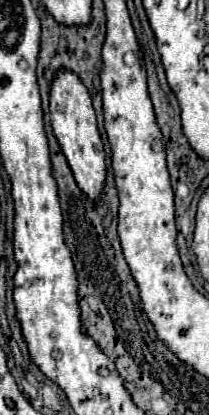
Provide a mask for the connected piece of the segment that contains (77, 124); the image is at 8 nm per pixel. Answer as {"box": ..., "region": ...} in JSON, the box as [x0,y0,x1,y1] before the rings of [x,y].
{"box":[49,69,105,201],"region":[[[69,69],[55,71],[51,91],[49,91],[49,113],[51,113],[53,133],[73,169],[77,185],[89,195],[89,199],[99,201],[105,185],[105,151],[97,129],[97,119],[95,119],[89,91],[73,71]]]}

